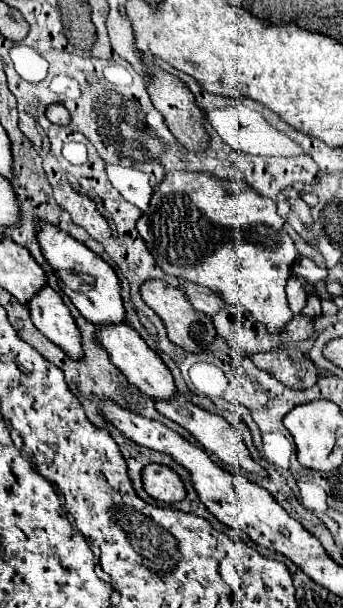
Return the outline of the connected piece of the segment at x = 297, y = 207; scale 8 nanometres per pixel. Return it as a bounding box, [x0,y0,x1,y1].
[288,199,312,227]

